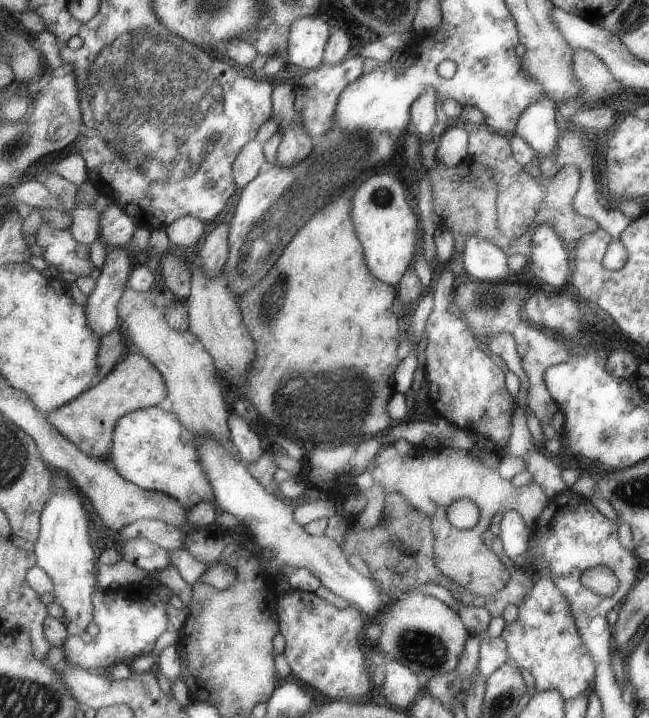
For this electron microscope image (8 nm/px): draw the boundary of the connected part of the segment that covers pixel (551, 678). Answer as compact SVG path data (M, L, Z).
M536 573L533 585L517 607L518 618L506 625L501 633L501 637L506 641L510 659L531 672L537 691L559 691L564 700L587 694L595 680L595 660L579 635L574 615L569 610L568 599L559 591L551 574Z

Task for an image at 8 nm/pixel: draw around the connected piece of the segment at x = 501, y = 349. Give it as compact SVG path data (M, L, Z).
M508 333L496 334L489 340L487 344L490 353L497 354L504 360L504 367L506 370L511 370L518 376L521 382L520 388L524 391L529 388L529 378L525 373L523 364L521 363L520 356L516 351L515 338Z

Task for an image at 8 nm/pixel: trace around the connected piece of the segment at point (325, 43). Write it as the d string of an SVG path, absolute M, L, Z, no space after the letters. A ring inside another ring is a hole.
M310 15L298 19L293 24L292 32L289 38L289 56L287 62L302 66L311 71L321 67L325 62L325 52L329 46L329 40L334 31L330 32L330 24L318 15Z

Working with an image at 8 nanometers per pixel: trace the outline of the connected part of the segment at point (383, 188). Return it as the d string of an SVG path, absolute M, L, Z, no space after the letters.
M390 174L368 178L354 190L354 224L357 236L365 249L365 261L370 272L386 284L395 287L412 268L416 254L416 230L420 232L420 218L408 204L406 188Z

